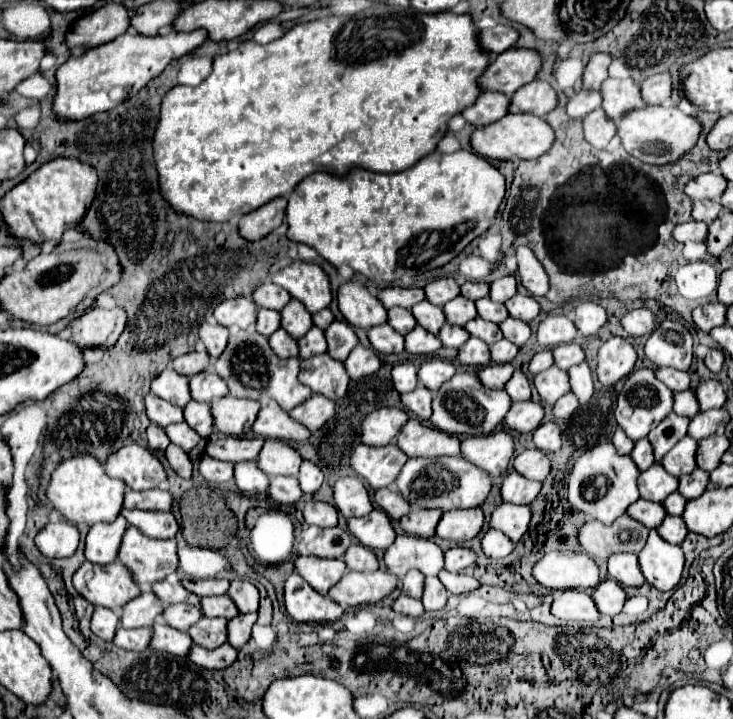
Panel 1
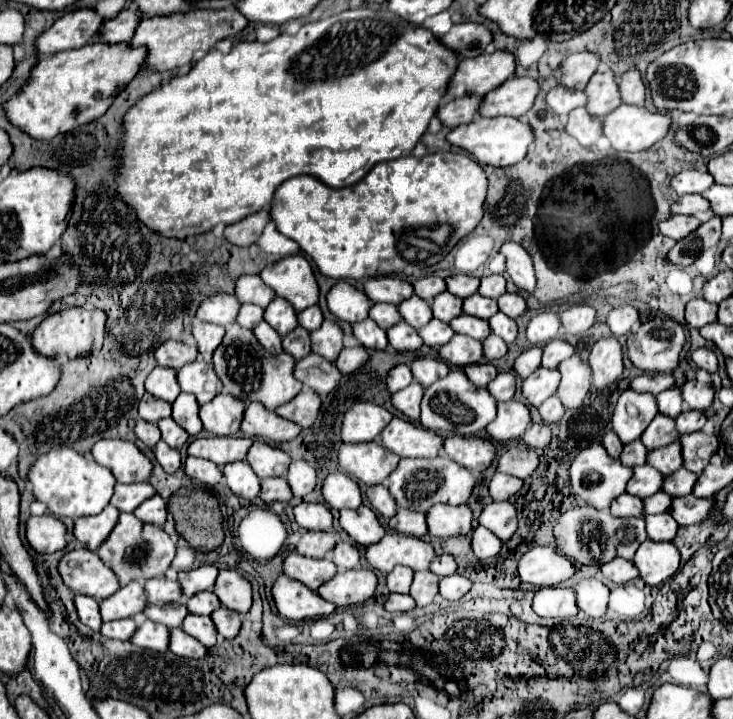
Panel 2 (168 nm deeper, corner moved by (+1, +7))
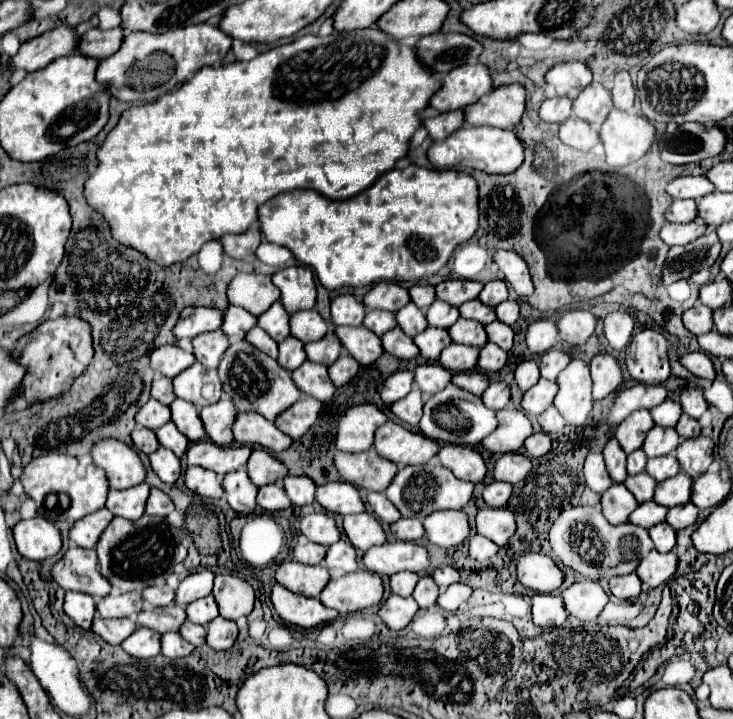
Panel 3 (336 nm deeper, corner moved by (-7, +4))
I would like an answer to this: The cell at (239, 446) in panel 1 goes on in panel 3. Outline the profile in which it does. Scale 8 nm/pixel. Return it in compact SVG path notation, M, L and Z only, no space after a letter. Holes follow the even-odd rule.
M195 442L187 450L187 466L201 466L219 476L235 472L247 464L249 446L217 446L213 442Z

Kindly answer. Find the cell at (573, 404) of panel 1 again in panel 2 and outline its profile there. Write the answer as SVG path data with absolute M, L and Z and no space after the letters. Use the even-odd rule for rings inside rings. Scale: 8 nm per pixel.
M557 395L549 397L547 401L543 401L537 409L539 409L539 413L541 413L541 417L543 417L545 423L555 423L555 421L559 421L559 419L563 417L563 413L565 413L565 407L563 407L563 403L559 401Z

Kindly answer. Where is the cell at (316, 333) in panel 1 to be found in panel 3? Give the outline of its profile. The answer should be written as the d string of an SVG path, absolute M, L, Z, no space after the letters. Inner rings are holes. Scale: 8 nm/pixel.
M293 336L285 338L281 344L279 344L279 356L277 356L277 362L281 368L293 372L297 366L301 366L303 362L307 360L305 356L305 350L303 350L303 344L293 340Z

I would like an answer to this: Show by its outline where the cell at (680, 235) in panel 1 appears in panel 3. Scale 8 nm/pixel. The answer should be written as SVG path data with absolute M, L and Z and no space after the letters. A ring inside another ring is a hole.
M695 220L695 222L689 222L689 224L665 224L661 228L661 240L667 244L667 246L685 246L689 242L693 242L695 238L703 236L705 232L705 224L701 224L701 220Z

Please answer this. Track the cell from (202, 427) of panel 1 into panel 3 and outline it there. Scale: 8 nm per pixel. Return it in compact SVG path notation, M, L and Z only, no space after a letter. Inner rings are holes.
M177 398L169 406L169 410L171 410L171 420L175 422L177 430L183 436L187 436L189 442L199 442L205 438L205 430L203 430L201 418L199 418L199 410L193 408L193 404Z

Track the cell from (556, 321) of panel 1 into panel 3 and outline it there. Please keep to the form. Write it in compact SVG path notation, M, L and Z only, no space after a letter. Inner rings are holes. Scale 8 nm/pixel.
M537 320L527 328L525 344L533 356L541 356L557 344L557 326L553 320Z

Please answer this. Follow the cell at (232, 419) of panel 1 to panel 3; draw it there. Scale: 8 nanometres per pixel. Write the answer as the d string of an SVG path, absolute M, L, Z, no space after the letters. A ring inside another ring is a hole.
M219 400L201 410L201 422L211 442L221 446L229 446L233 442L233 416L237 416L237 410L233 408L231 400Z

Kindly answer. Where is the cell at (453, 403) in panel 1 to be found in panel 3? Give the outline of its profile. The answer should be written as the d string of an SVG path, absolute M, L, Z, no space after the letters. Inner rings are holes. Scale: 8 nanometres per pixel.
M449 384L445 390L433 394L423 406L423 418L419 422L419 432L431 440L449 442L449 444L463 444L463 446L477 446L489 432L497 428L495 412L481 404L479 396L469 392L461 392L461 388L453 388Z

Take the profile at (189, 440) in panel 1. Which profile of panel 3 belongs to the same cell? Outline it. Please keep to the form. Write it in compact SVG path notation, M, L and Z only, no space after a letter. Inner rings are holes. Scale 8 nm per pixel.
M167 422L165 426L161 426L161 428L157 428L155 430L155 436L157 436L157 440L159 440L159 444L163 446L163 448L169 448L175 456L183 456L183 452L185 452L185 448L189 446L189 440L175 428L175 424L173 422Z

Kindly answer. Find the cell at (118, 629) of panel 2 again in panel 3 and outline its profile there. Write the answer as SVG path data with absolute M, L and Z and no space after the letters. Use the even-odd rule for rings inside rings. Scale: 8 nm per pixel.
M95 616L93 626L91 626L91 630L109 644L121 644L121 640L131 636L135 632L135 628L137 628L137 624L131 618L105 620L105 618L99 618L99 616Z

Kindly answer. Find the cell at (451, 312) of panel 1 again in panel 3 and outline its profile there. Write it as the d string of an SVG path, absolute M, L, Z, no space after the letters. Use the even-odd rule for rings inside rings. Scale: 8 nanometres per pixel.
M435 300L435 302L429 306L425 318L427 318L427 324L429 324L429 326L449 328L449 326L453 326L453 324L457 322L459 312L457 312L455 306L445 304L445 302L441 302L441 300Z

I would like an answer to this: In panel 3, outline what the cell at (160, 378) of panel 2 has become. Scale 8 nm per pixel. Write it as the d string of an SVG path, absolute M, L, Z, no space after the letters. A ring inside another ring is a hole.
M155 376L153 386L151 386L151 396L153 396L155 400L159 400L161 404L169 406L169 404L175 400L171 380L165 380L165 376Z

